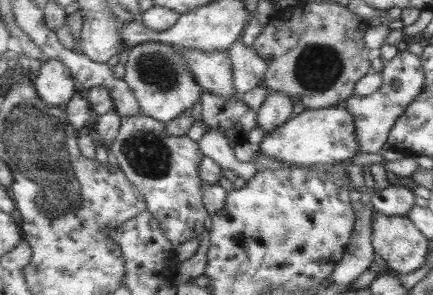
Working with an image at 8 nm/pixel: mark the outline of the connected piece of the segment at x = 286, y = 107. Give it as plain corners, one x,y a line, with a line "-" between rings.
274,91
259,108
257,121
265,133
274,132
294,116
294,102
285,92

